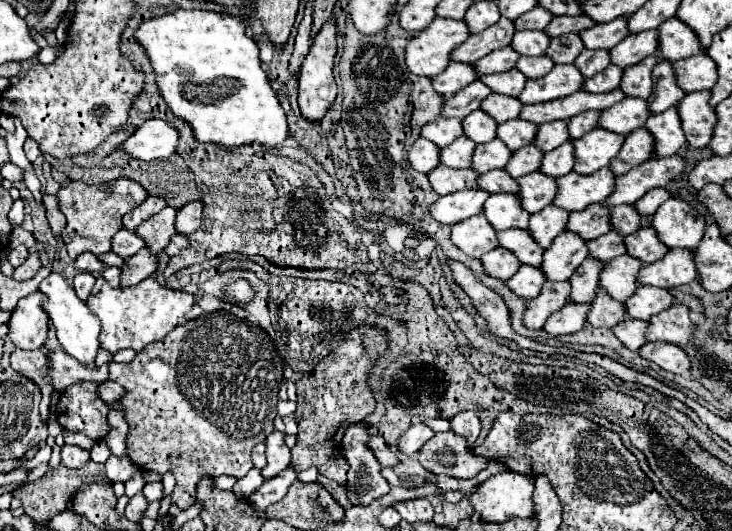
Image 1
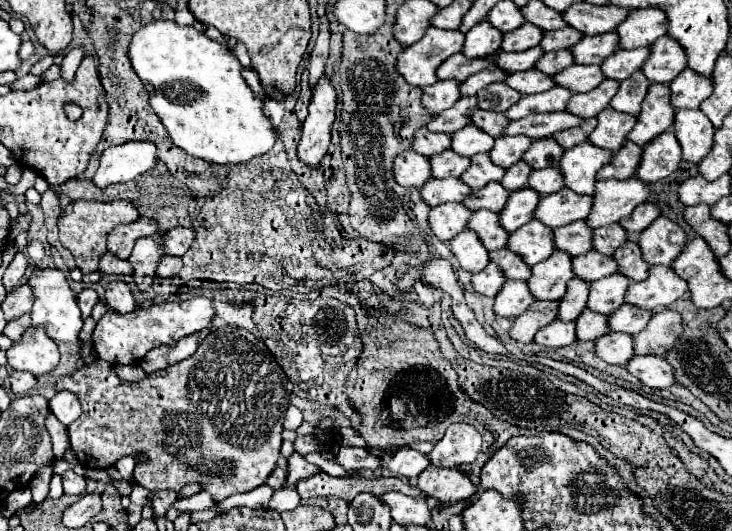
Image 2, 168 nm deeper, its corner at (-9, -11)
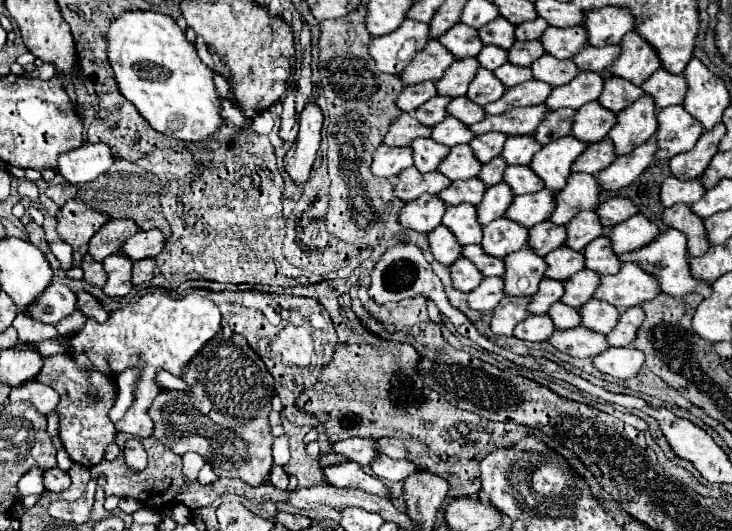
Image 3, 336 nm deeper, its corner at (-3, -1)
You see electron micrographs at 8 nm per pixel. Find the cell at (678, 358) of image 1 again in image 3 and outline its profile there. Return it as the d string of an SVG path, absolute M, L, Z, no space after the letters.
M609 347L605 353L597 355L593 363L605 375L611 375L615 379L631 379L637 377L639 371L643 369L645 353L633 347L623 347L623 349Z

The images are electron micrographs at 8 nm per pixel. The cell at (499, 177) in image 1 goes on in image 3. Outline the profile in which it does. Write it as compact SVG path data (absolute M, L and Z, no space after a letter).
M475 177L469 181L453 181L449 185L449 189L443 189L439 193L439 197L447 203L447 205L459 205L459 203L471 203L471 205L479 205L483 195L485 195L487 187L485 183Z

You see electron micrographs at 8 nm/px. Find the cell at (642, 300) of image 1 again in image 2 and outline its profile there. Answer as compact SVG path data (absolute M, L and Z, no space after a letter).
M623 305L619 309L615 309L609 317L607 317L607 325L611 331L617 333L627 333L627 335L637 335L639 331L643 331L649 323L651 311L645 311L641 307L631 307L631 305Z

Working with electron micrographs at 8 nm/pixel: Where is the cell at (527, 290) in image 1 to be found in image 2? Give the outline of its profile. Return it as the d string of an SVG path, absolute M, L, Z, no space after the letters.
M505 281L493 303L493 313L499 317L515 319L533 303L533 295L525 281Z

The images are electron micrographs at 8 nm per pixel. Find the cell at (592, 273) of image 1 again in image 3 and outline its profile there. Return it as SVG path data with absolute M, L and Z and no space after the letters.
M545 277L545 281L541 281L541 289L533 295L533 301L529 305L529 313L547 315L551 305L557 303L563 297L563 293L565 293L563 281L555 281L555 279Z

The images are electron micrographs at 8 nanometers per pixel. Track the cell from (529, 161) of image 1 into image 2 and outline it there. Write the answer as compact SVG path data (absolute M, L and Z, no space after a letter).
M519 161L519 163L505 169L505 177L501 179L501 185L507 191L517 191L517 189L525 187L525 183L529 179L529 173L531 173L531 167L525 161Z

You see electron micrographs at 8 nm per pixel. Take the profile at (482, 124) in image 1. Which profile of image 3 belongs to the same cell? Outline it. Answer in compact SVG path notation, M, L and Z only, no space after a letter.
M445 117L445 121L441 121L441 125L433 127L433 135L431 135L433 141L443 143L447 147L469 143L473 137L475 137L475 133L455 117Z

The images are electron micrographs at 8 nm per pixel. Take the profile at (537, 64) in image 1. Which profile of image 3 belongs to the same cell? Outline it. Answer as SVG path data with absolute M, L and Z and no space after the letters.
M513 63L501 65L499 69L495 69L495 75L507 87L515 87L519 83L525 83L525 81L533 79L533 71L529 67L519 67L519 65L513 65Z

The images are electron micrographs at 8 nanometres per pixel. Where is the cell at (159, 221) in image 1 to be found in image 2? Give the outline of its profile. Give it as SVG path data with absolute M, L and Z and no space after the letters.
M155 233L151 237L137 239L133 247L133 255L129 257L129 263L133 265L133 283L139 291L147 291L151 283L155 281L155 269L159 259L163 257L163 233Z

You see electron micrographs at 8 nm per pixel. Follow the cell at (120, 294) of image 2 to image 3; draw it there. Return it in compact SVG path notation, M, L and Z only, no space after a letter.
M87 291L77 293L77 303L79 303L79 311L83 311L87 317L95 317L97 321L107 321L107 317L111 313L109 309L103 307L103 303L95 295L91 295Z

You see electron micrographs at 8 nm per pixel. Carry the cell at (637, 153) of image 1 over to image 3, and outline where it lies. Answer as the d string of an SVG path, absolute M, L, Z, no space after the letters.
M603 139L599 143L591 143L589 149L577 159L577 165L573 165L573 173L575 171L583 171L583 173L599 173L605 167L609 167L613 161L617 159L615 147L611 139Z

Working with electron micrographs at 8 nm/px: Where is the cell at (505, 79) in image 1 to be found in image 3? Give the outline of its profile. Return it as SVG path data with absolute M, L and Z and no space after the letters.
M479 69L477 77L469 85L467 97L471 101L475 101L477 105L485 107L487 103L497 101L503 93L505 93L505 85L495 77L495 73L489 71L489 69Z

